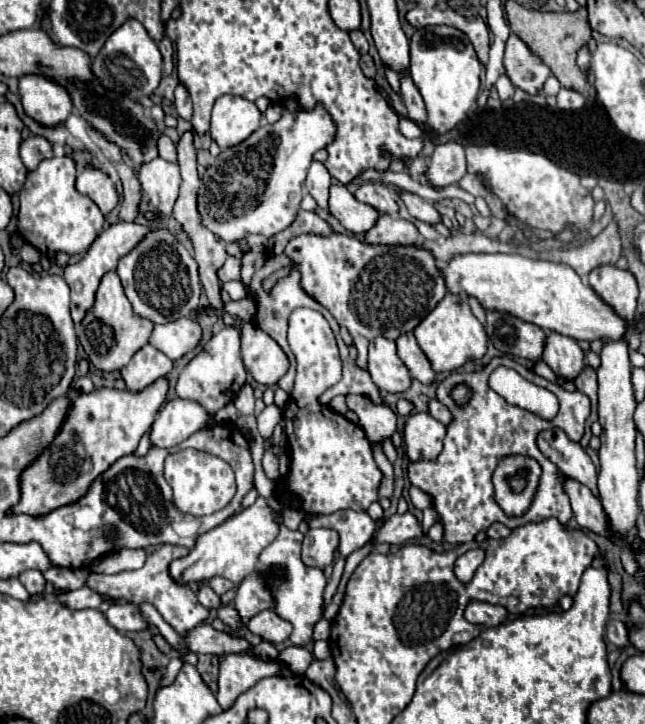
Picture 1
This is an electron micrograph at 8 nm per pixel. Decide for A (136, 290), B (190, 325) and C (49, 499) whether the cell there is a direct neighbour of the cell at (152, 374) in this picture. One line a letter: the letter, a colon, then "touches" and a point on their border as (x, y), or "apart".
A: apart
B: touches (161, 351)
C: touches (147, 386)

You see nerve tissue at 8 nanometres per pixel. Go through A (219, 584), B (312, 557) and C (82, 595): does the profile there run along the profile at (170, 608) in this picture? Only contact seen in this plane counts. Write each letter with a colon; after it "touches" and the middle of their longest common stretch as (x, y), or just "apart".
A: apart
B: apart
C: touches (94, 590)

